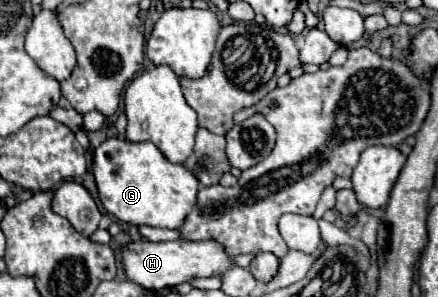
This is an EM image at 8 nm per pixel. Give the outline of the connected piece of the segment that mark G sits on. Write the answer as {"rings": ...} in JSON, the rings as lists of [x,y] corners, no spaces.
{"rings":[[[107,139],[93,151],[93,175],[105,211],[131,225],[179,229],[197,201],[199,181],[183,165],[169,163],[149,141],[129,143]]]}

